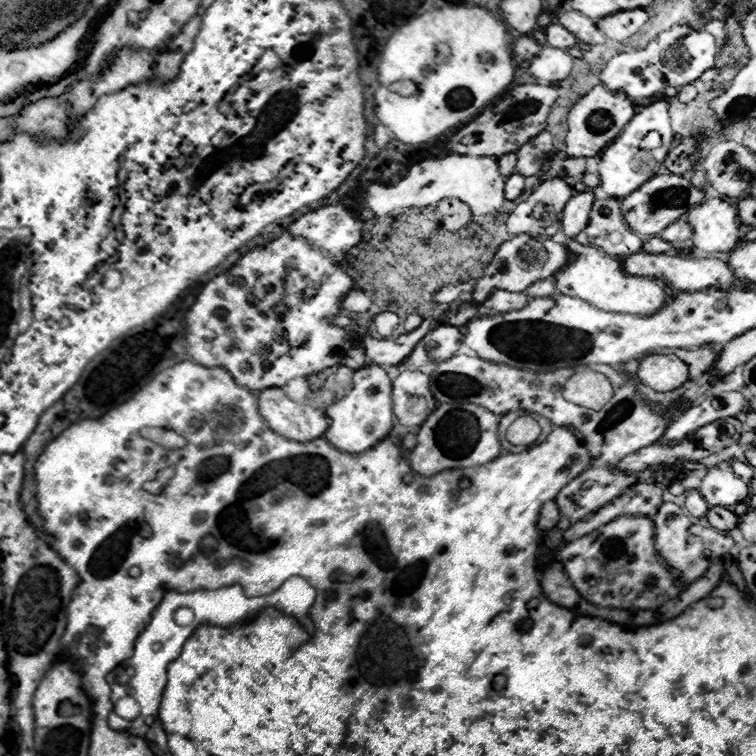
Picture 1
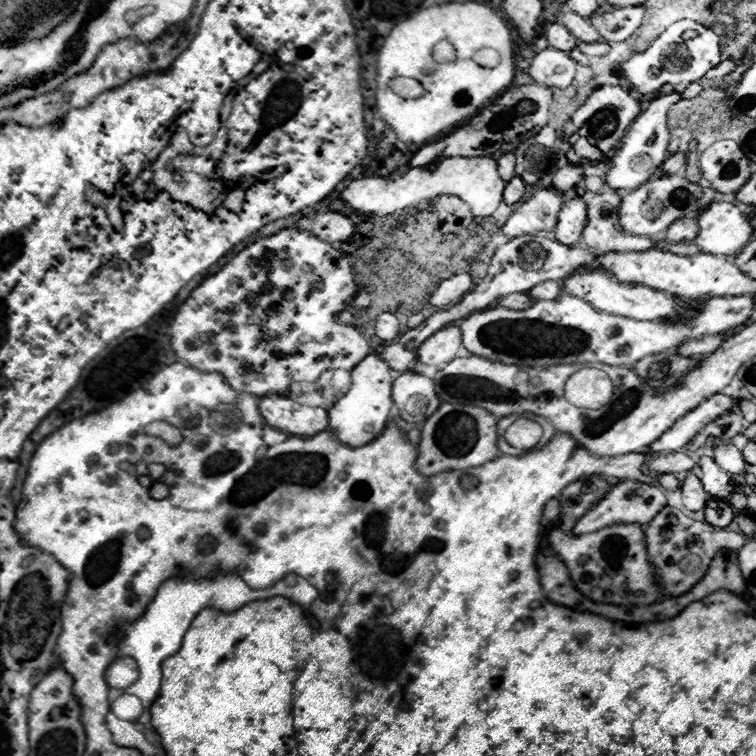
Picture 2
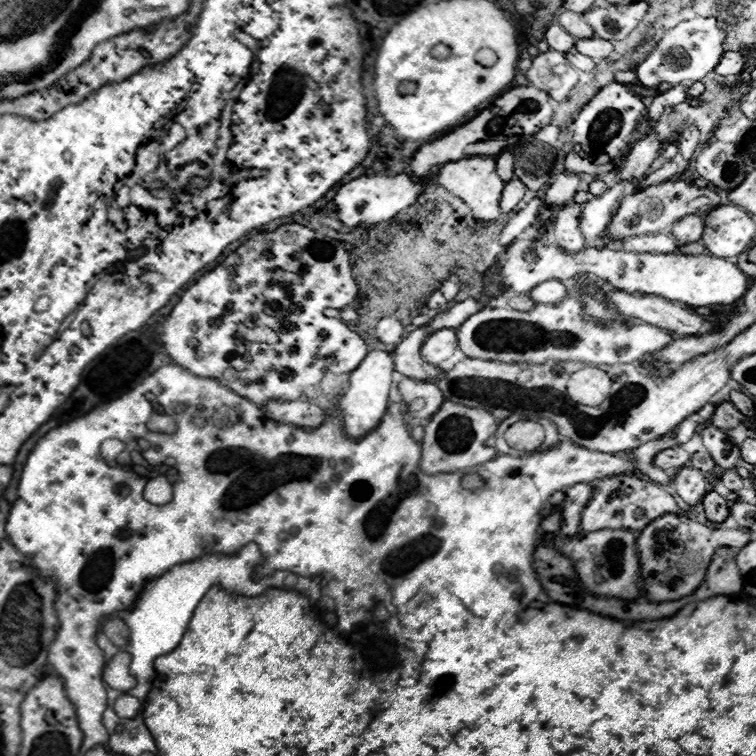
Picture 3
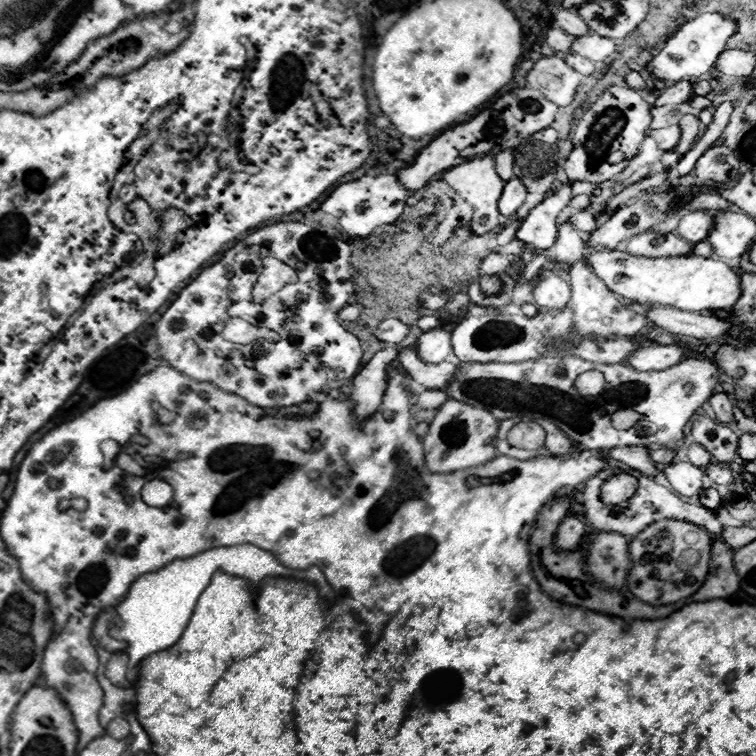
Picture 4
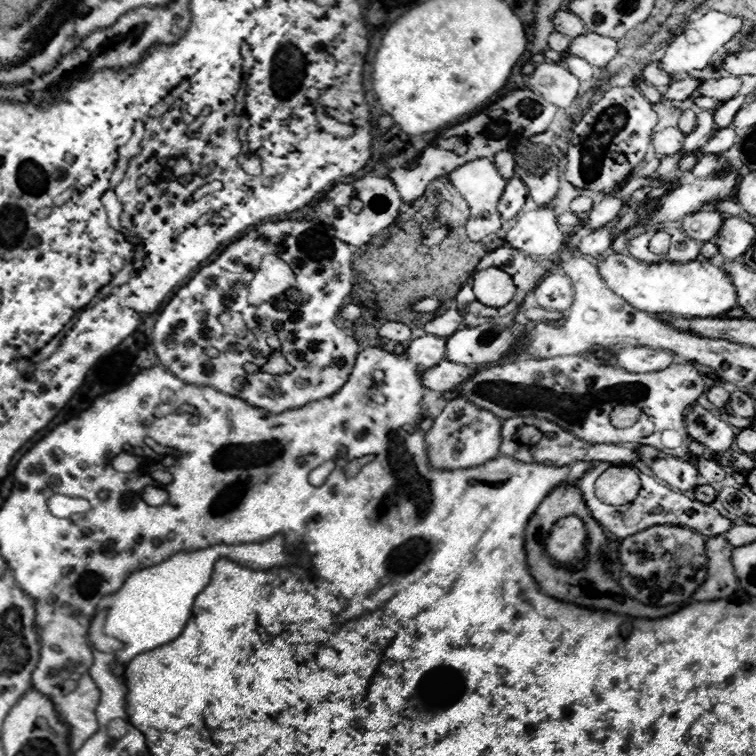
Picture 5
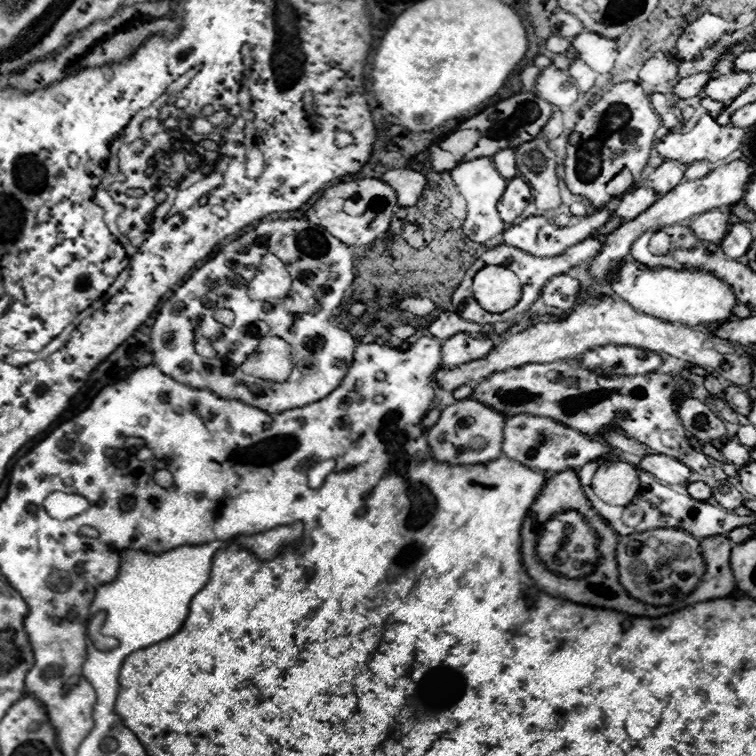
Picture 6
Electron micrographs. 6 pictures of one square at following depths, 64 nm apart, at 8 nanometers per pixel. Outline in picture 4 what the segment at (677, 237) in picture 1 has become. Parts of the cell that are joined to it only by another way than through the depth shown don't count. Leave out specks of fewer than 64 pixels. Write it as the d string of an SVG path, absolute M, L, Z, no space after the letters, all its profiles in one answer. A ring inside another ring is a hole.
M688 212L686 216L680 218L680 224L676 232L690 242L702 242L708 238L708 234L714 228L714 216L708 212Z

